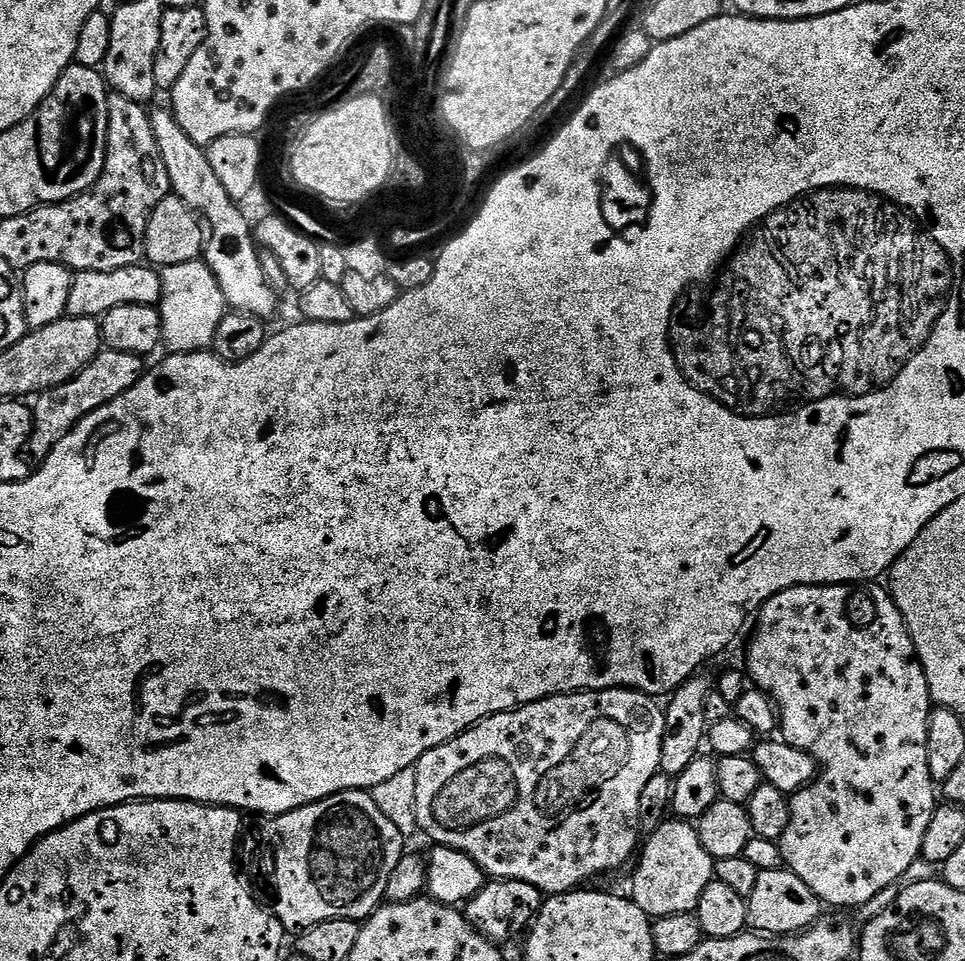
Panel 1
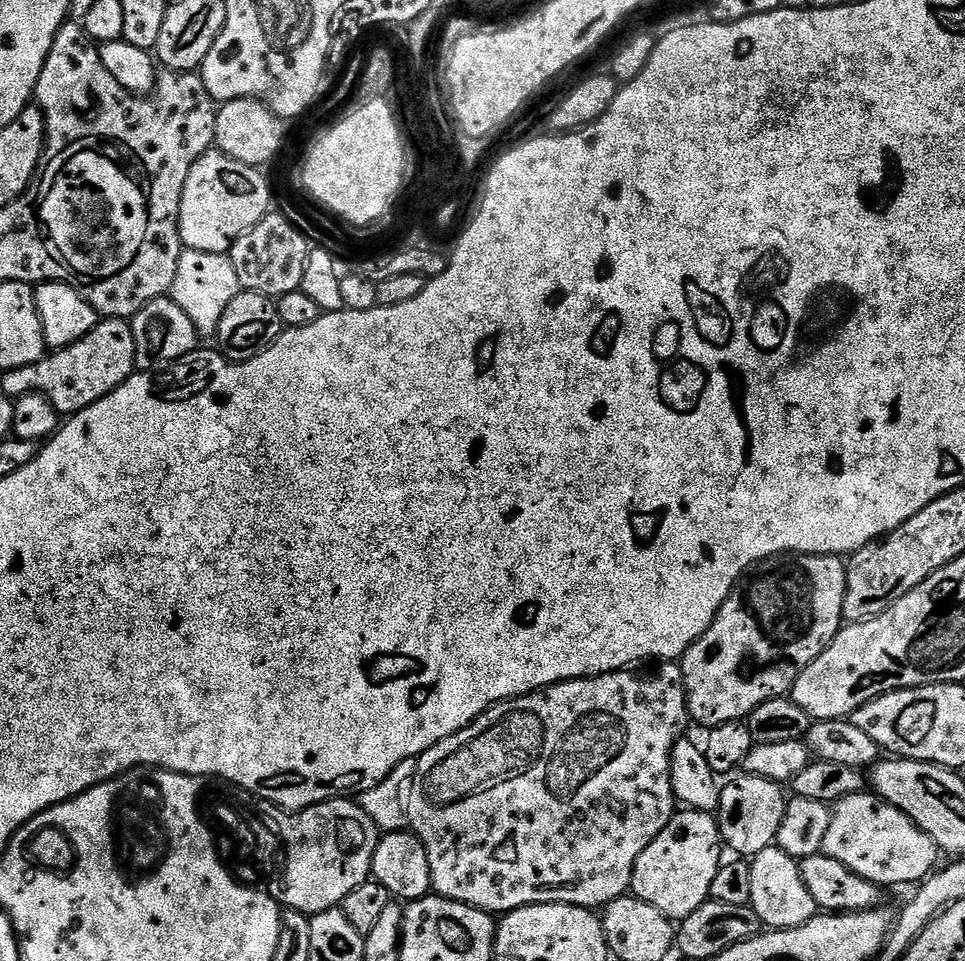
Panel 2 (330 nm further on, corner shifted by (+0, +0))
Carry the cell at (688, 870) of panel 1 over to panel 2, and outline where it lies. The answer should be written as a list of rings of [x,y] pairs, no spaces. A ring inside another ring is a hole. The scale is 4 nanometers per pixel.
[[[680,810],[672,821],[642,850],[632,875],[631,895],[642,902],[650,902],[654,910],[662,910],[668,919],[679,922],[694,914],[698,906],[710,899],[710,885],[722,863],[720,826],[713,813],[697,810]]]

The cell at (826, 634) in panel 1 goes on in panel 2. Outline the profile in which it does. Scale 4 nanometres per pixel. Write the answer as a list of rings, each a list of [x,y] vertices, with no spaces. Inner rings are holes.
[[[837,802],[831,805],[832,817],[830,830],[826,830],[826,842],[823,855],[842,862],[854,874],[866,878],[870,882],[881,886],[887,884],[912,884],[919,885],[928,879],[937,867],[938,849],[930,834],[923,832],[909,816],[904,816],[902,810],[883,802],[876,804],[852,804],[856,802]]]

